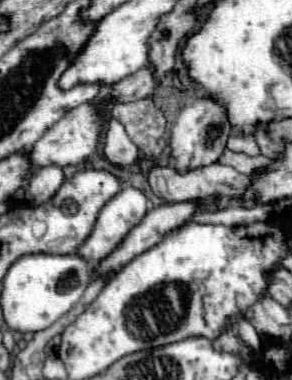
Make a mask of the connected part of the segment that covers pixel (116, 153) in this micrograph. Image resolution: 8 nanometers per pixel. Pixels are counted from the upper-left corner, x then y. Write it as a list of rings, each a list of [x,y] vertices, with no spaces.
[[[116,119],[110,121],[104,143],[106,143],[104,155],[110,163],[114,163],[114,165],[132,165],[132,163],[138,161],[138,155],[136,155],[138,149],[130,141],[130,137],[126,135],[120,121],[116,121]]]

